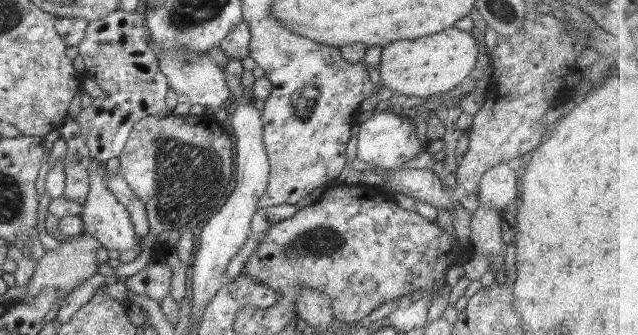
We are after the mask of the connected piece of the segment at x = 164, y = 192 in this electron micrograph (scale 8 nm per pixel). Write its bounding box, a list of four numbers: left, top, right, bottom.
[114,114,234,281]

